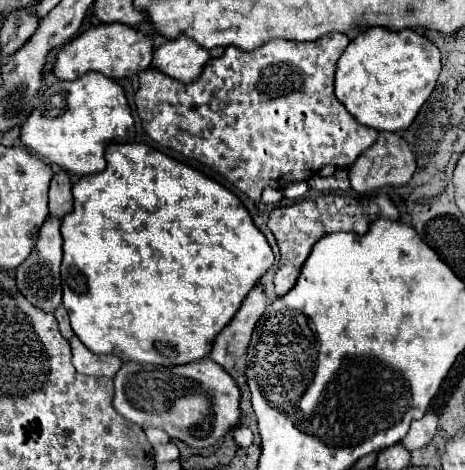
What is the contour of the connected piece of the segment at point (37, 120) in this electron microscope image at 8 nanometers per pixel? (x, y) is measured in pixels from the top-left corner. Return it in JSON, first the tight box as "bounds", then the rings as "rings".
{"bounds":[22,73,134,175],"rings":[[[86,73],[74,81],[58,81],[48,87],[38,107],[22,127],[22,143],[42,159],[60,165],[74,175],[102,173],[106,169],[104,149],[112,141],[134,137],[134,119],[124,89],[102,73]]]}

